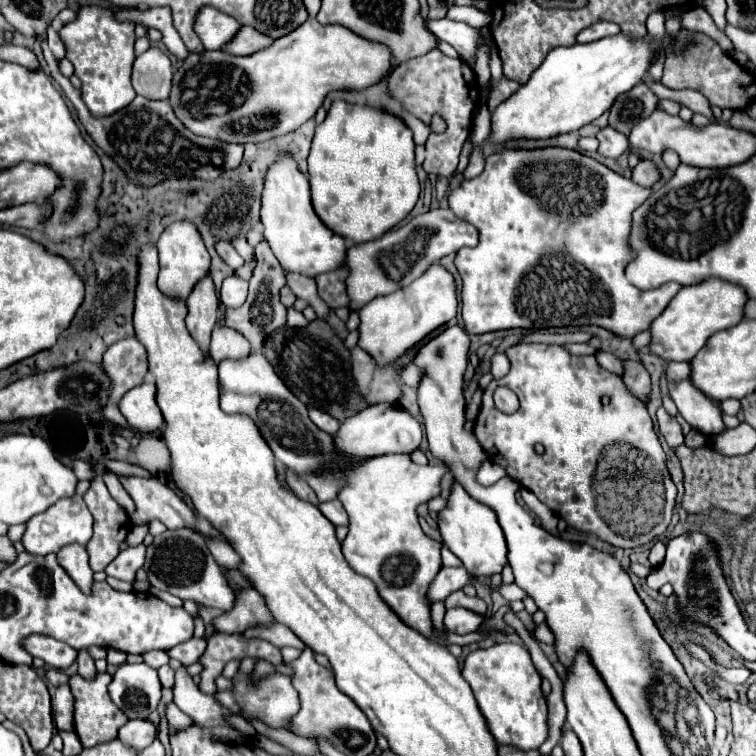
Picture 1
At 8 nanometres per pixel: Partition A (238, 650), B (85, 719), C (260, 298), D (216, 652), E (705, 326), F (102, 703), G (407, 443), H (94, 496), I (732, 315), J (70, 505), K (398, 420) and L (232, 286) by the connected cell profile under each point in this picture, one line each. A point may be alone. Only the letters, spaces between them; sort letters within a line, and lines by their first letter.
A D
B F
C
E I
G K
H
J
L

